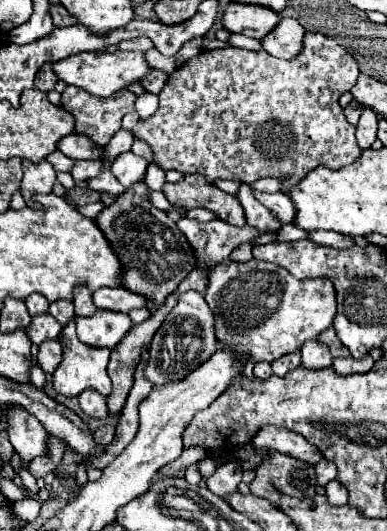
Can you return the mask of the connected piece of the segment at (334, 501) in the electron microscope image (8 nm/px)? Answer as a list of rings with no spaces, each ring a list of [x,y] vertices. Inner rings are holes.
[[[335,479],[331,483],[327,483],[327,501],[331,505],[345,505],[347,503],[347,489]]]

